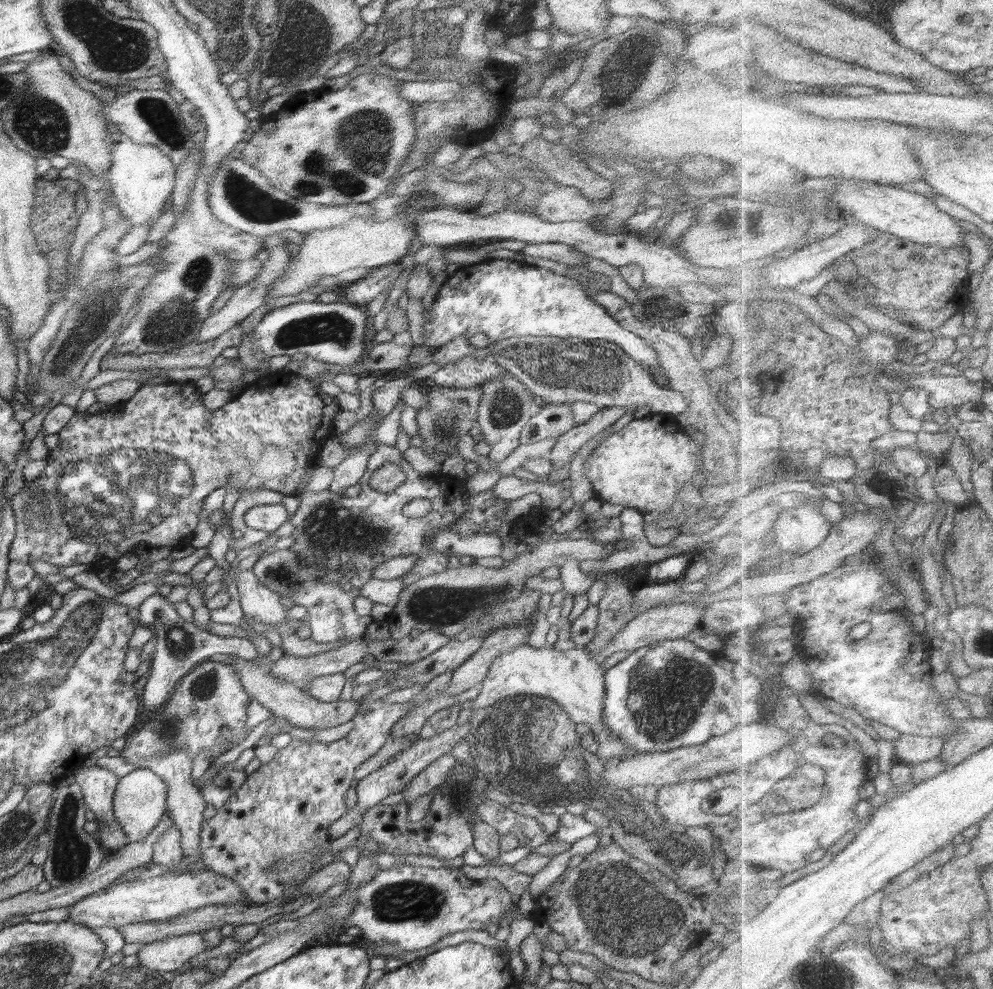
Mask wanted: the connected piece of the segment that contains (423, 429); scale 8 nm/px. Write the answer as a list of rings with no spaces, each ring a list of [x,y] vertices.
[[[433,386],[425,389],[428,403],[426,407],[420,408],[416,412],[416,423],[418,423],[418,432],[423,440],[422,449],[427,454],[438,453],[452,456],[454,451],[448,451],[450,448],[457,448],[458,437],[468,434],[472,426],[476,425],[477,408],[482,398],[481,387],[476,388],[448,388]]]

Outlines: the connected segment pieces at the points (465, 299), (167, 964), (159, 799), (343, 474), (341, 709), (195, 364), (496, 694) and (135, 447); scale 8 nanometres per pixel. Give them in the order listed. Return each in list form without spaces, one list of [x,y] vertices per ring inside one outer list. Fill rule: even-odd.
[[[487,260],[472,266],[461,266],[441,286],[428,314],[425,315],[425,310],[423,314],[426,329],[423,345],[427,347],[439,349],[460,335],[468,339],[476,333],[484,333],[494,345],[512,336],[604,340],[616,344],[645,369],[660,368],[658,354],[646,344],[646,340],[624,329],[602,305],[590,299],[584,293],[580,279],[569,280],[552,270],[524,262]]]
[[[202,931],[185,935],[166,936],[144,944],[136,955],[140,966],[162,973],[175,973],[194,956],[208,949]]]
[[[136,768],[118,779],[113,796],[114,815],[128,835],[126,844],[146,837],[161,822],[165,814],[168,786],[150,769]]]
[[[360,446],[354,448],[346,459],[333,468],[333,480],[329,490],[340,497],[344,497],[345,491],[363,478],[370,458],[369,447]]]
[[[240,657],[230,662],[230,666],[236,668],[235,676],[239,677],[239,684],[251,700],[256,700],[262,707],[268,708],[274,717],[286,718],[294,728],[306,728],[313,732],[340,726],[351,722],[357,716],[357,710],[361,706],[361,699],[328,703],[318,701],[291,682],[279,682],[279,679],[273,676],[266,666],[254,664]]]
[[[238,323],[234,328],[224,332],[218,338],[213,339],[209,342],[204,343],[194,343],[182,346],[181,348],[176,348],[171,352],[164,352],[162,354],[150,353],[148,355],[119,355],[115,356],[114,350],[110,350],[106,356],[100,362],[100,370],[110,370],[110,369],[120,369],[120,370],[136,370],[136,369],[176,369],[176,368],[204,368],[209,367],[215,360],[216,357],[222,355],[222,351],[230,347],[238,347],[245,338],[246,335],[250,335],[252,331],[245,332],[245,328]]]
[[[522,644],[510,652],[504,652],[492,666],[486,679],[480,684],[481,692],[472,702],[472,710],[486,709],[496,702],[508,699],[510,696],[540,696],[557,703],[573,722],[588,724],[593,732],[592,740],[598,743],[596,755],[604,761],[634,757],[639,753],[626,745],[603,722],[603,709],[606,699],[606,670],[601,668],[598,661],[590,658],[586,648],[574,646],[558,650],[554,646],[549,648],[532,648]]]
[[[274,372],[262,376],[251,385],[247,386],[228,404],[221,406],[218,410],[210,411],[203,403],[203,394],[193,384],[178,382],[157,382],[156,384],[144,384],[138,388],[138,392],[124,402],[112,405],[106,412],[90,414],[88,412],[75,412],[74,416],[58,432],[59,444],[48,452],[47,466],[44,472],[34,482],[27,482],[22,490],[13,495],[11,499],[12,510],[16,520],[16,532],[14,540],[9,546],[10,560],[18,562],[34,562],[42,560],[55,567],[74,566],[76,564],[89,564],[97,570],[105,568],[106,564],[114,563],[122,554],[133,551],[139,542],[145,542],[147,548],[171,546],[172,548],[182,547],[189,543],[193,536],[194,529],[198,524],[202,502],[214,490],[226,489],[227,486],[236,489],[239,493],[257,491],[259,489],[271,490],[283,495],[292,494],[306,476],[308,464],[317,464],[317,454],[321,448],[321,442],[328,438],[330,429],[336,414],[341,411],[340,403],[335,396],[328,395],[320,389],[316,379],[306,379],[298,374],[290,372]],[[29,486],[44,489],[47,495],[44,499],[32,495]],[[30,505],[31,513],[46,520],[46,527],[34,530],[28,521],[27,510]]]

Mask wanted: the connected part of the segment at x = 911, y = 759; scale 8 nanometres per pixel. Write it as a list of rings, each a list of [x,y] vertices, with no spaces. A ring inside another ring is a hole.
[[[903,734],[897,741],[895,758],[911,766],[941,758],[945,750],[946,738],[924,737]]]

